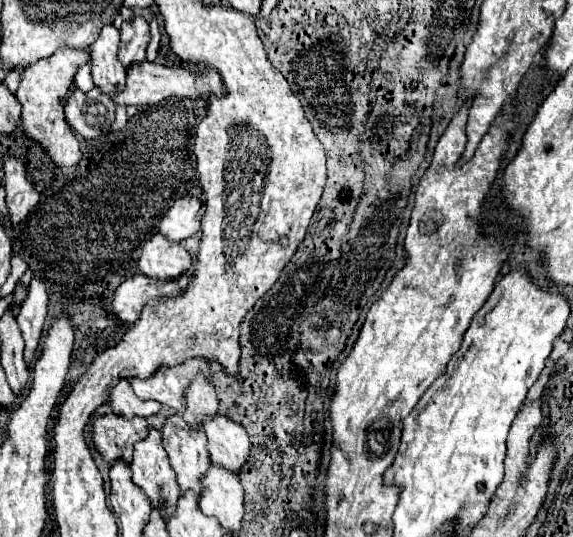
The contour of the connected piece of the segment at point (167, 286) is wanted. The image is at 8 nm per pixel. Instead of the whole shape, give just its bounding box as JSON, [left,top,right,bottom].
[113,274,185,322]

